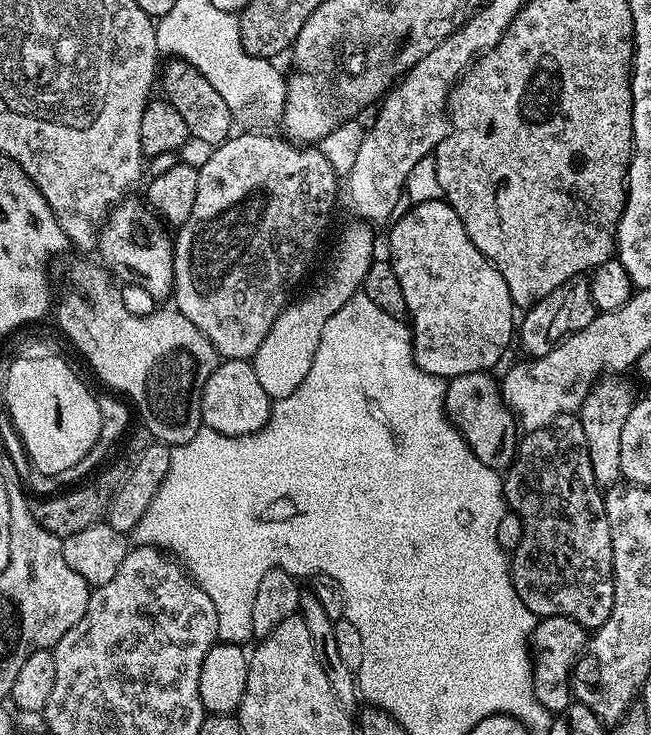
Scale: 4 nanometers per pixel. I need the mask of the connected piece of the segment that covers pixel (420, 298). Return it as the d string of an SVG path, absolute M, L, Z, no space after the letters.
M439 198L422 201L413 203L409 208L405 216L397 215L394 223L387 229L387 255L408 307L407 319L412 332L413 356L418 366L426 374L441 378L495 369L494 366L503 358L508 343L511 340L513 343L514 340L514 305L502 274L498 274L498 270L483 256L478 246L470 242L470 234L466 234L462 218L458 218L447 200Z

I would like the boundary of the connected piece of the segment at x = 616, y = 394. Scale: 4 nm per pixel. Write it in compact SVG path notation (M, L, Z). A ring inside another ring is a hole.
M604 378L592 385L588 397L584 399L578 413L582 430L586 434L590 466L594 466L594 478L601 489L607 490L621 479L621 437L626 418L634 403L632 388L624 378Z

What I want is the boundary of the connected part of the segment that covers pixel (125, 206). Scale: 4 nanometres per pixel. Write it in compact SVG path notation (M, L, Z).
M125 199L111 209L98 237L98 253L100 252L101 256L99 259L113 277L121 276L124 284L142 286L142 290L154 294L157 302L164 302L167 301L164 299L172 296L174 240L169 229L147 203L139 204L138 201L132 199Z

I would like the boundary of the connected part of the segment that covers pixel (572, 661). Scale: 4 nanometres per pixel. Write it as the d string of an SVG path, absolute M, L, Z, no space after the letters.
M545 616L532 631L530 641L532 654L532 689L546 706L546 710L553 714L567 712L570 703L570 677L576 663L586 652L586 629L578 622L561 616Z

